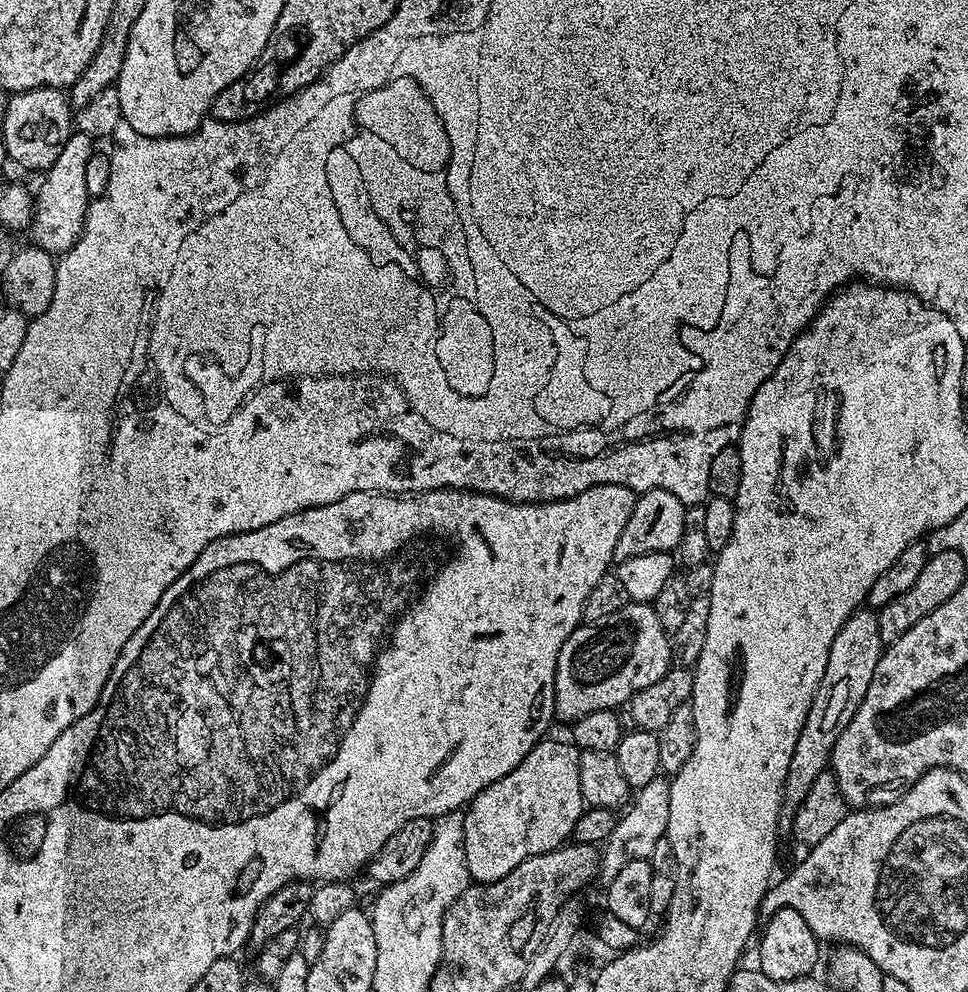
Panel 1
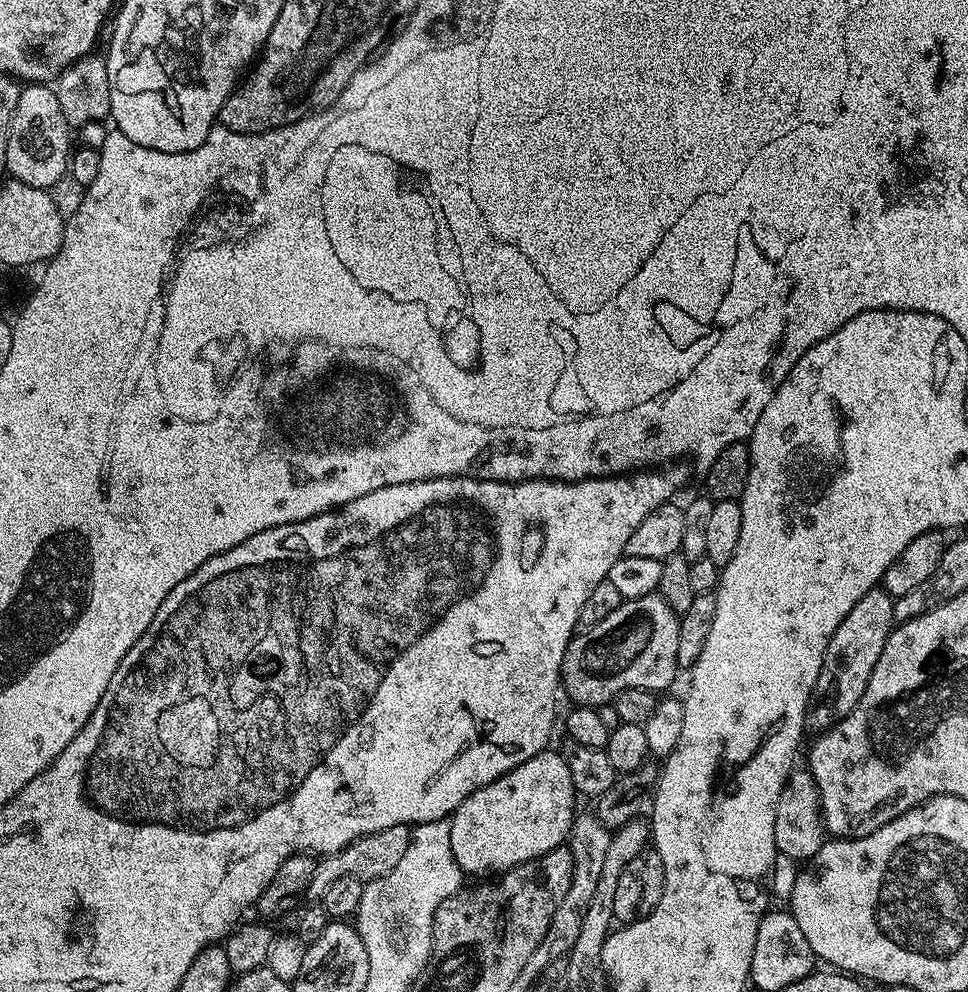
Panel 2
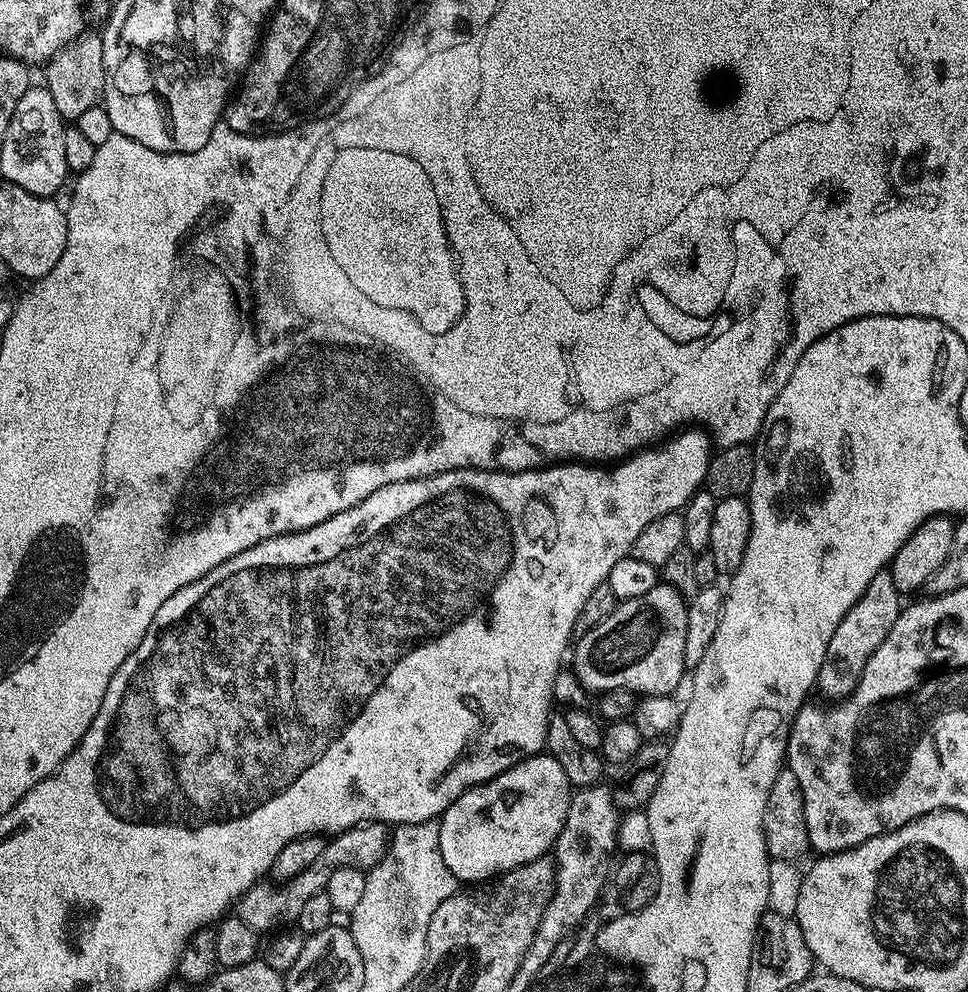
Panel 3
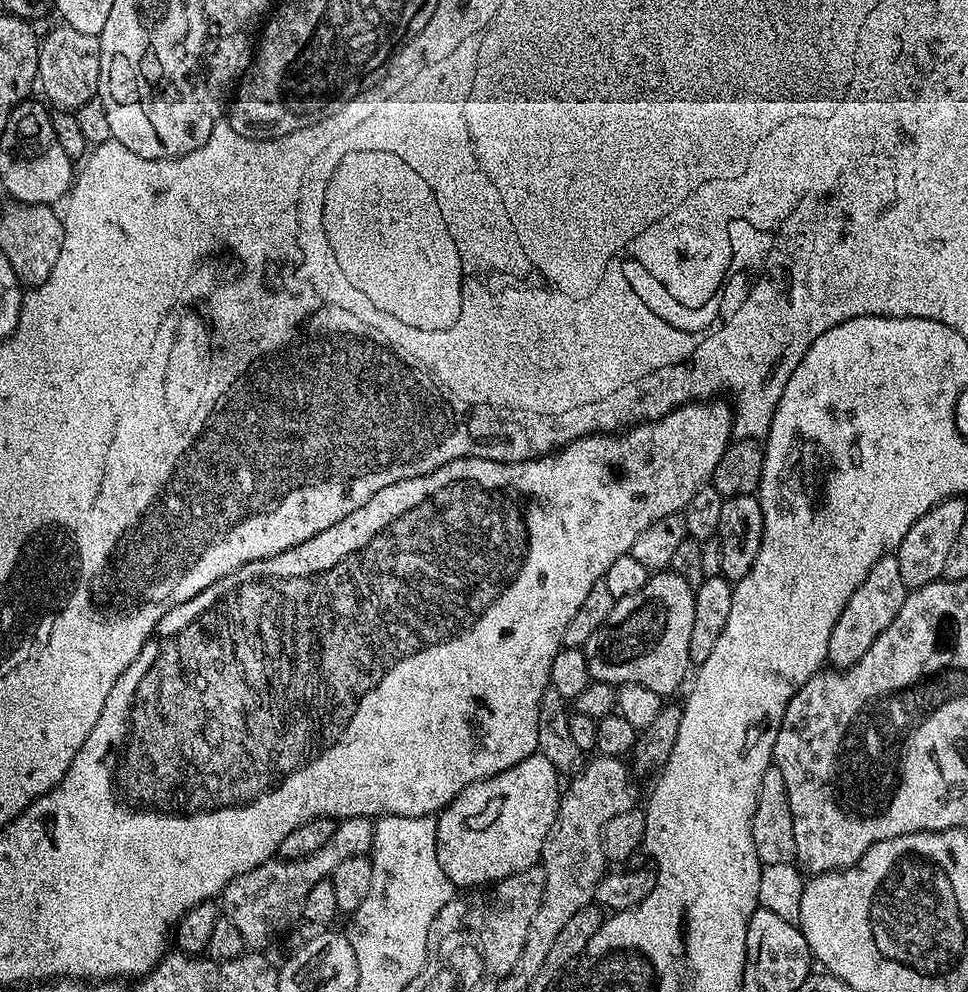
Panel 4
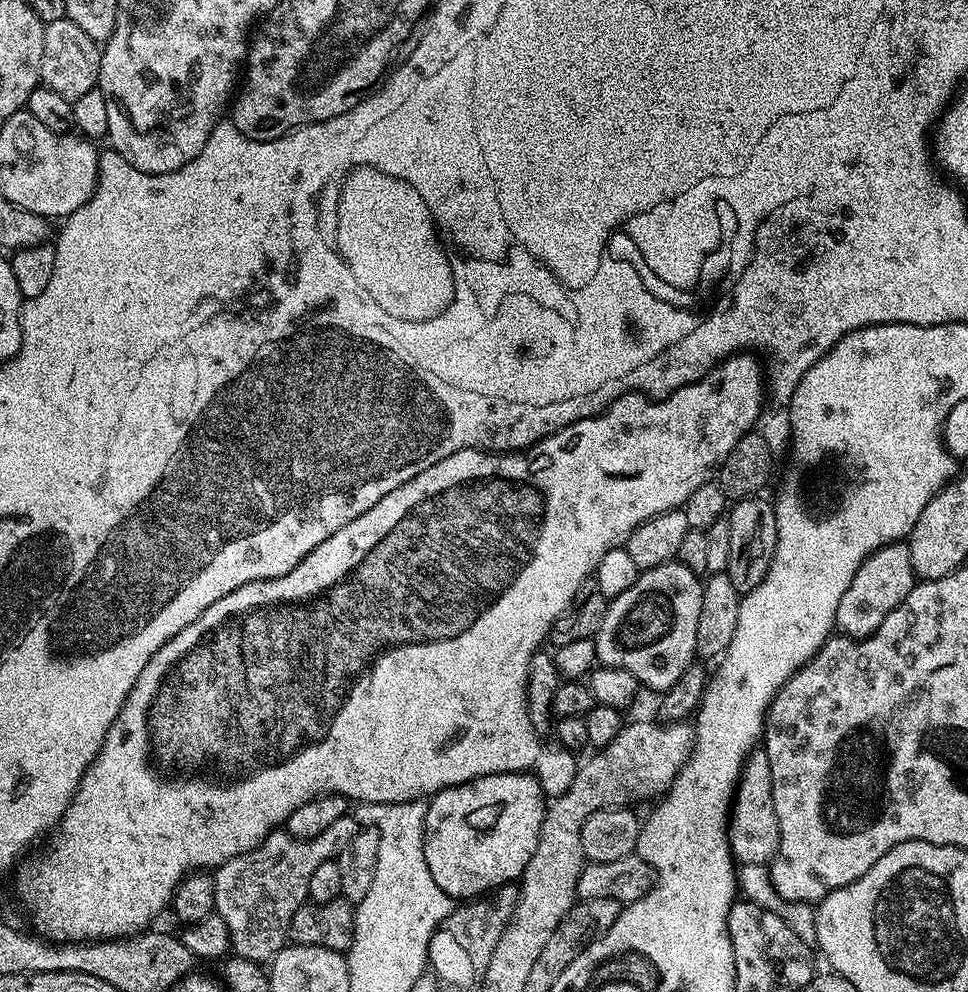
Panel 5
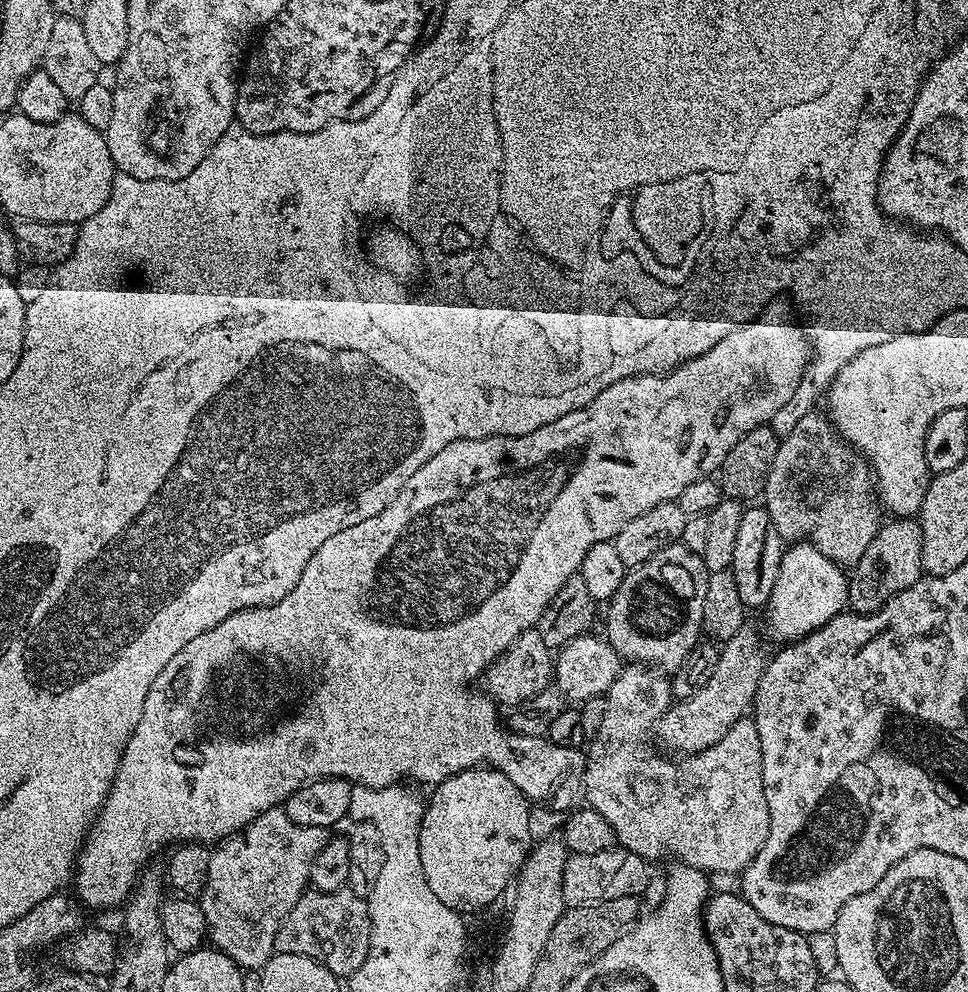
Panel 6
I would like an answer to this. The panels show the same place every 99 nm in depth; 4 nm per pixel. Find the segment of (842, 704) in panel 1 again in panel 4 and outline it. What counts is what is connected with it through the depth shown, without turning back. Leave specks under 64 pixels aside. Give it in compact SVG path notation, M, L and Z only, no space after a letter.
M895 554L878 558L878 562L870 566L870 574L866 574L862 586L858 586L858 590L850 594L850 602L846 602L842 614L838 614L834 630L830 630L827 663L836 670L854 666L858 658L862 658L862 654L866 654L866 650L870 650L870 646L878 642L878 634L882 634L882 630L886 630L886 626L894 622L898 610L902 610L902 602L906 602L909 591L902 582L902 573Z

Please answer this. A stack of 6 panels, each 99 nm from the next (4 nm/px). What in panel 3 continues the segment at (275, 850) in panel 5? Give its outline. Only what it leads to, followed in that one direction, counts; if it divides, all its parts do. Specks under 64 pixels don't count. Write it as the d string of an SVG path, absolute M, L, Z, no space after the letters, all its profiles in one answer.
M375 822L371 824L355 824L353 828L347 828L345 832L337 832L325 843L322 854L306 866L300 874L290 878L287 882L257 882L251 888L247 888L235 905L234 912L246 922L257 934L264 934L271 928L283 929L291 925L302 911L302 905L310 899L310 894L318 894L324 890L330 874L335 868L342 866L354 866L355 868L370 869L384 857L388 851L390 832L383 824Z

